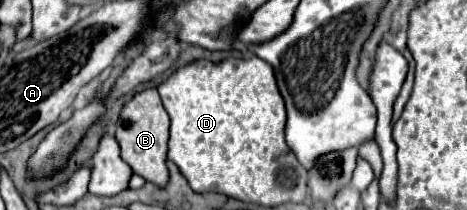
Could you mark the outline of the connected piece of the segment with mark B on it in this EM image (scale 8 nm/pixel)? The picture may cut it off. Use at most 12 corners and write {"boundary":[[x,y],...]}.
{"boundary":[[156,89],[134,95],[116,125],[134,173],[168,185],[168,113]]}

